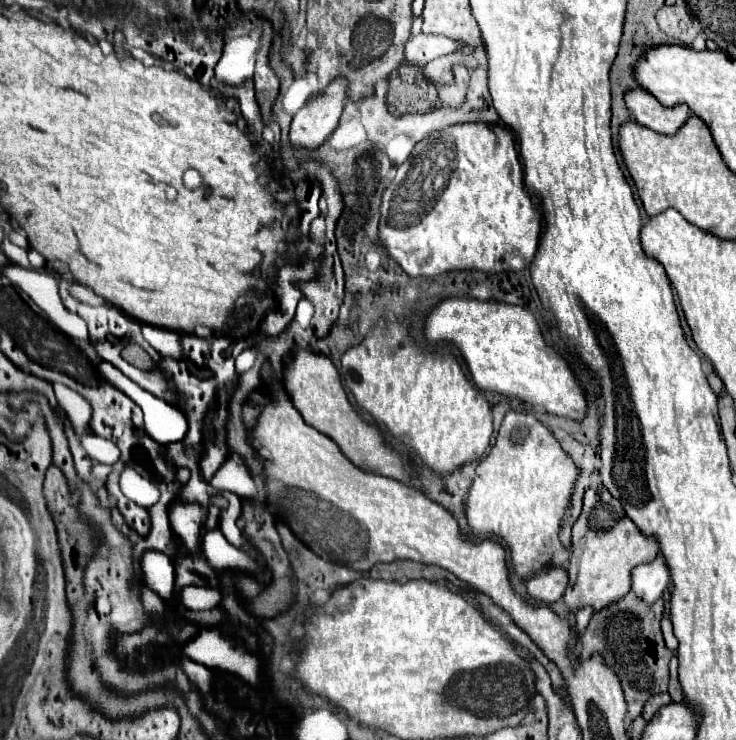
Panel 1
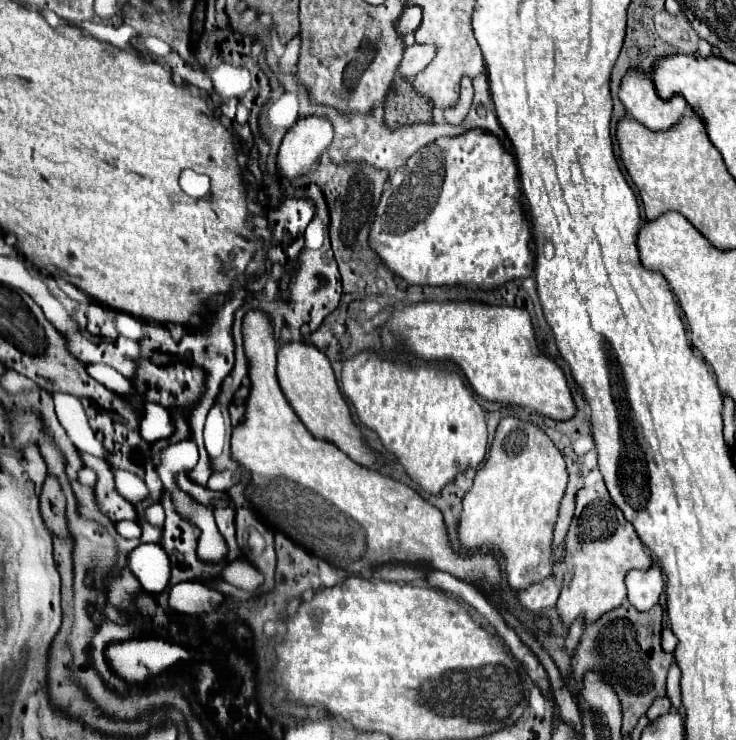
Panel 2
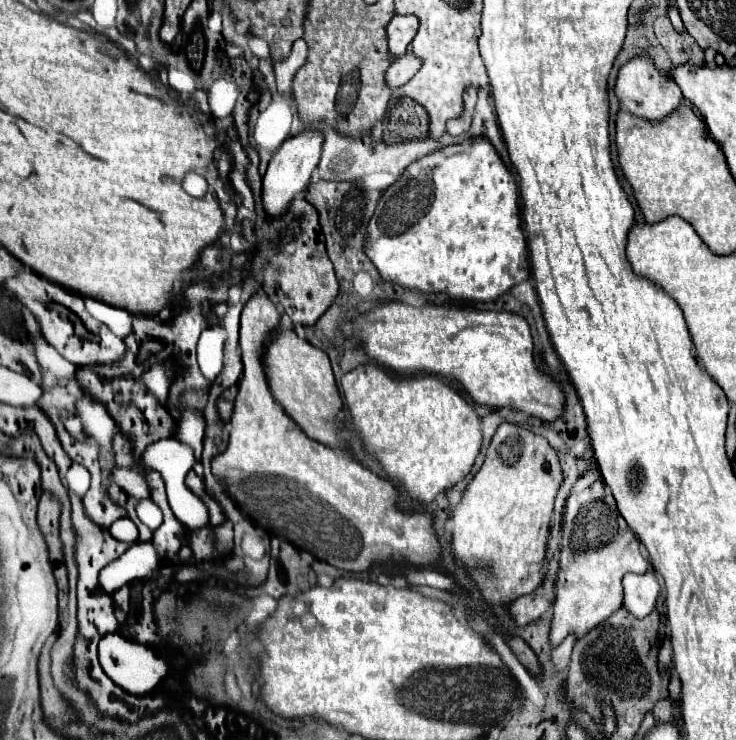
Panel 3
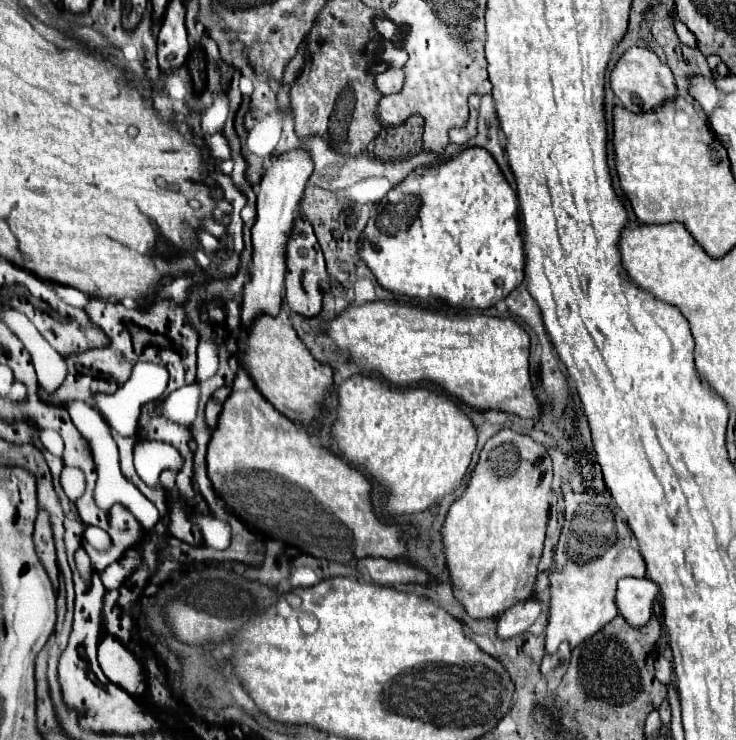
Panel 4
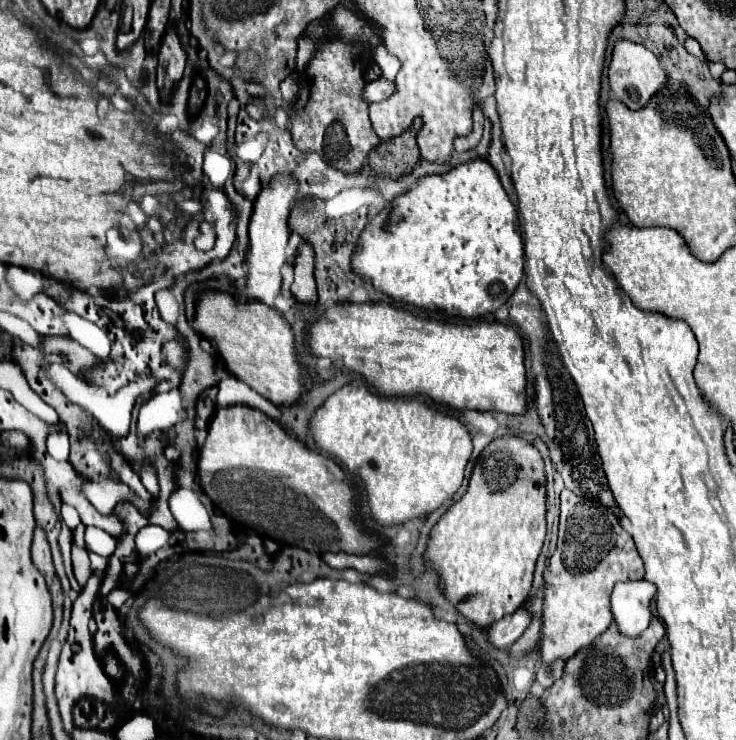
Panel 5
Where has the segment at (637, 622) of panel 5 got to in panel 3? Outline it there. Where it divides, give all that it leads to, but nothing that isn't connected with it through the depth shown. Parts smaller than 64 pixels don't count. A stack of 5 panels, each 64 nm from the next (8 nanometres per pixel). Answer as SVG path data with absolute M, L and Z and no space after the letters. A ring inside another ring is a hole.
M654 572L624 576L624 608L636 618L648 616L660 596L660 582Z

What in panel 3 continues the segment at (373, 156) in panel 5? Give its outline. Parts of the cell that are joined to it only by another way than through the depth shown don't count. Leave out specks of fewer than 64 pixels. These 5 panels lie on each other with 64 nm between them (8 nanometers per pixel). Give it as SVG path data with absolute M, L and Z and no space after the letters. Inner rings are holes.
M400 98L394 106L390 106L384 114L384 140L394 142L400 138L424 136L428 132L428 112L416 100Z

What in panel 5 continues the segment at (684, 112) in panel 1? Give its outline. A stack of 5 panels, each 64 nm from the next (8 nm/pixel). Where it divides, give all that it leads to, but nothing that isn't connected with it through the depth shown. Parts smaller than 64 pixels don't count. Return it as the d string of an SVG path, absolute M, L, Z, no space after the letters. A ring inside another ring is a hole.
M622 40L614 48L612 62L608 68L608 80L610 80L610 90L622 104L626 104L630 110L640 110L652 100L654 94L658 94L668 84L668 74L654 52L650 52L640 44Z

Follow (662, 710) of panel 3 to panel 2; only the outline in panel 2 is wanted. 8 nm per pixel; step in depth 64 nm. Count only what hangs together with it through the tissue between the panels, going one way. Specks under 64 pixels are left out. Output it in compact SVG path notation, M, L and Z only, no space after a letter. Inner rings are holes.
M664 696L664 698L656 698L656 700L654 700L654 704L648 708L646 716L648 716L648 720L652 722L652 720L656 720L658 716L666 714L670 708L672 708L672 704L670 704L670 700L668 700L666 696Z

